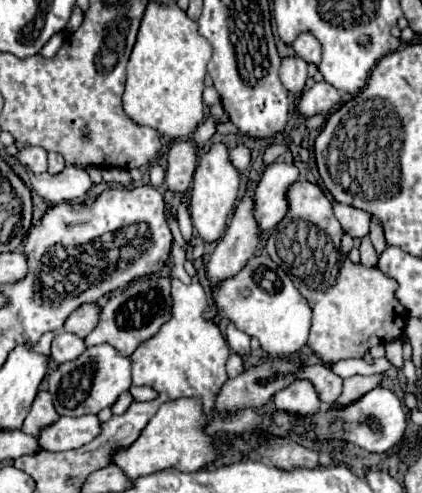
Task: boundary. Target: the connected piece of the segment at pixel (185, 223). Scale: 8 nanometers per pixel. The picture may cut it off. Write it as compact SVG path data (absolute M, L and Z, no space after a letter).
M189 192L183 194L183 204L179 206L177 216L179 216L179 230L181 230L181 234L183 234L183 240L189 244L191 238L193 238L193 224L191 224L189 212L187 212L187 208L185 208L185 200L187 200L187 198L189 198Z

